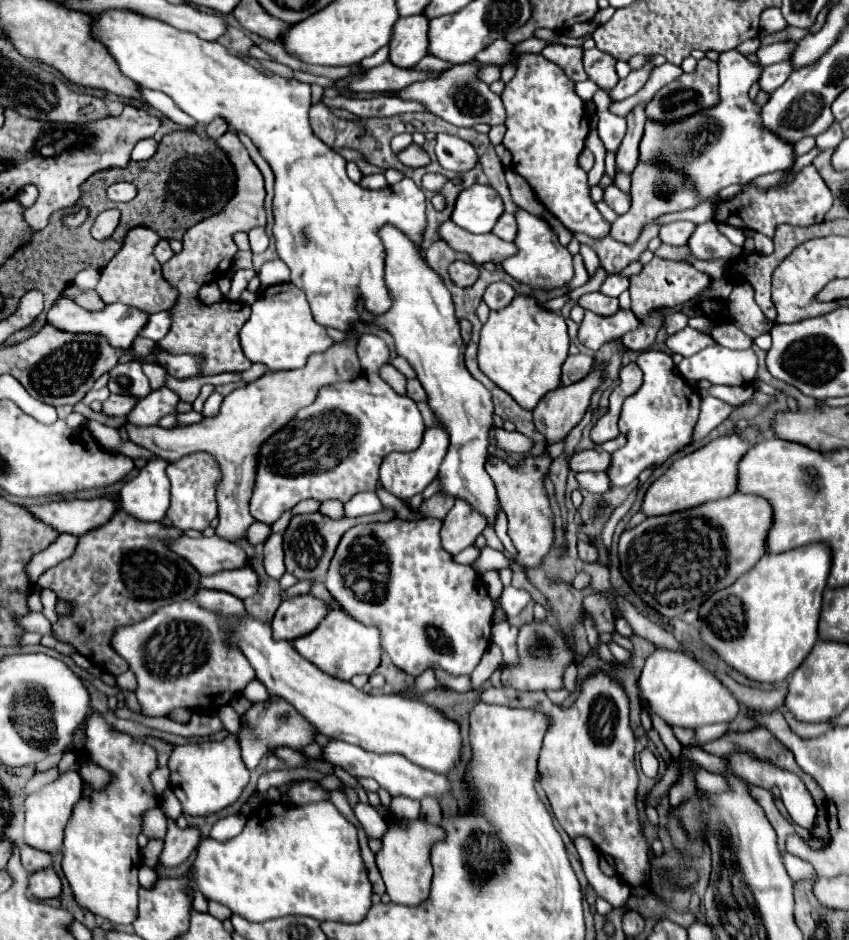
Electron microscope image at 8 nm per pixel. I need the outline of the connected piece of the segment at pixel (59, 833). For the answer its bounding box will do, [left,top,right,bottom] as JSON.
[24,772,82,852]

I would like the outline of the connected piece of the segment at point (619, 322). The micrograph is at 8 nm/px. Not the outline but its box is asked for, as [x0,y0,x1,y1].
[578,310,638,350]

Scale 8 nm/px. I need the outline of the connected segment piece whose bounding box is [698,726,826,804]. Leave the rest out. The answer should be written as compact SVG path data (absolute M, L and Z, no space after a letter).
M758 726L758 728L742 732L742 734L730 732L718 740L698 744L698 746L710 754L716 754L716 756L728 756L732 752L750 752L750 754L756 754L758 758L770 758L774 764L798 774L804 780L810 794L814 796L816 804L824 804L824 800L826 800L822 788L812 780L812 776L808 776L806 772L800 770L792 752L780 740L776 740L764 726Z

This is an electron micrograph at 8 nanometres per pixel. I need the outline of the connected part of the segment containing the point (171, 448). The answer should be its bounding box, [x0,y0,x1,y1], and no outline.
[124,330,360,566]

